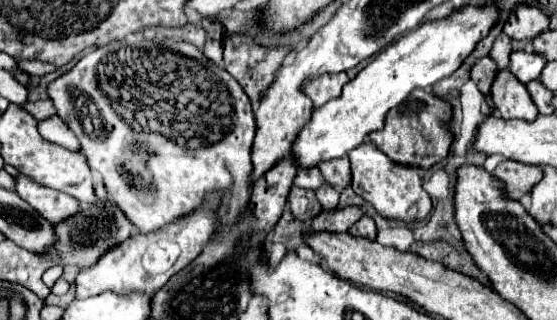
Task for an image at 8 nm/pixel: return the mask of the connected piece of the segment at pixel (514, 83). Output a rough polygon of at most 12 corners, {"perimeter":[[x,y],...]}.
{"perimeter":[[501,69],[491,87],[503,119],[533,119],[527,87]]}

